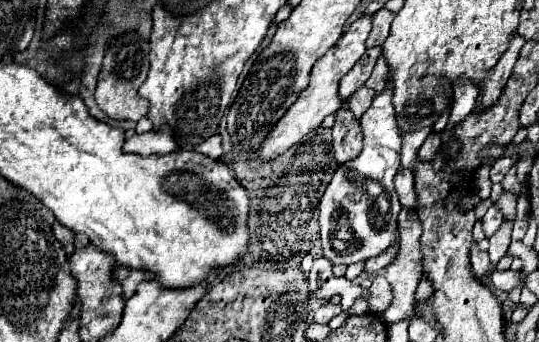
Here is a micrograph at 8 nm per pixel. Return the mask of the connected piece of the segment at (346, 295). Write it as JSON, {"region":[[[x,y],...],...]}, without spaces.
{"region":[[[325,257],[315,259],[311,275],[309,275],[309,289],[311,295],[319,301],[329,301],[333,295],[341,296],[342,311],[349,310],[357,297],[367,299],[369,290],[358,285],[351,285],[345,277],[335,277],[331,273],[331,263]]]}

